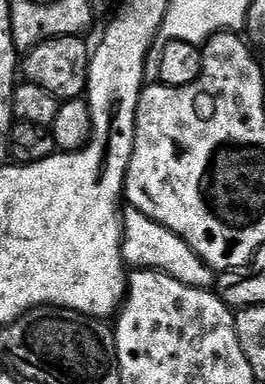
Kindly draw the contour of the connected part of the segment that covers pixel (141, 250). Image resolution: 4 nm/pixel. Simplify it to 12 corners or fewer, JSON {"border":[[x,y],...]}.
{"border":[[138,208],[122,210],[120,254],[212,290],[214,271],[170,228]]}

